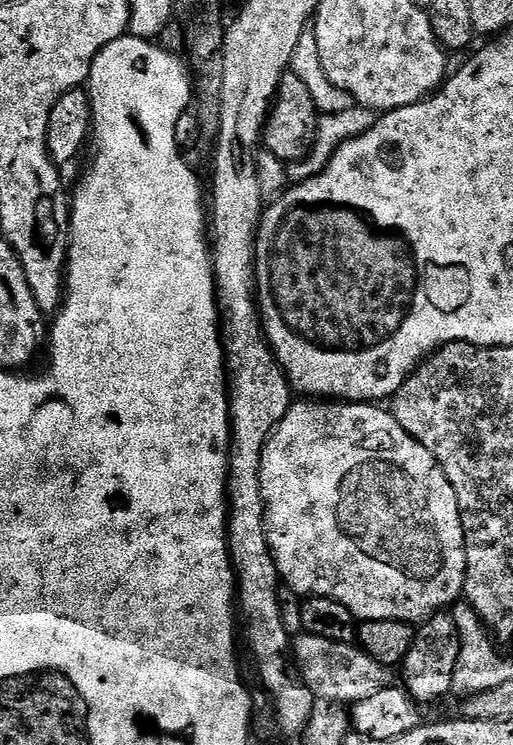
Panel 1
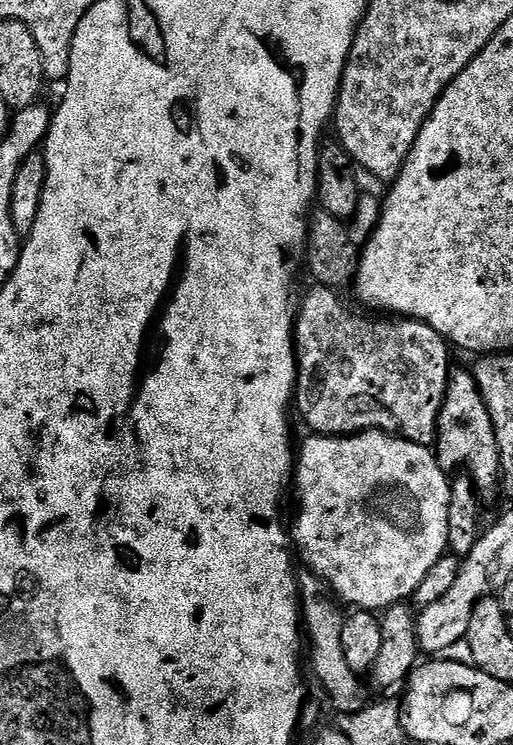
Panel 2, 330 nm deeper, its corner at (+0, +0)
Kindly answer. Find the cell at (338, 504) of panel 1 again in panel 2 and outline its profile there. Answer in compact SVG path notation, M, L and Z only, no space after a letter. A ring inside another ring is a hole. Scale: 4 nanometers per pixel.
M354 432L350 436L312 434L309 437L301 448L299 445L298 459L294 464L294 492L296 488L296 500L300 503L300 509L296 512L296 525L293 528L291 525L290 536L299 559L301 556L308 563L305 565L317 576L322 577L345 605L353 604L351 607L356 610L383 610L391 604L399 604L415 597L418 586L422 586L422 578L426 578L430 566L434 566L434 562L441 560L448 552L448 507L452 485L449 473L436 460L435 451L404 440L400 436L392 436L388 432Z

